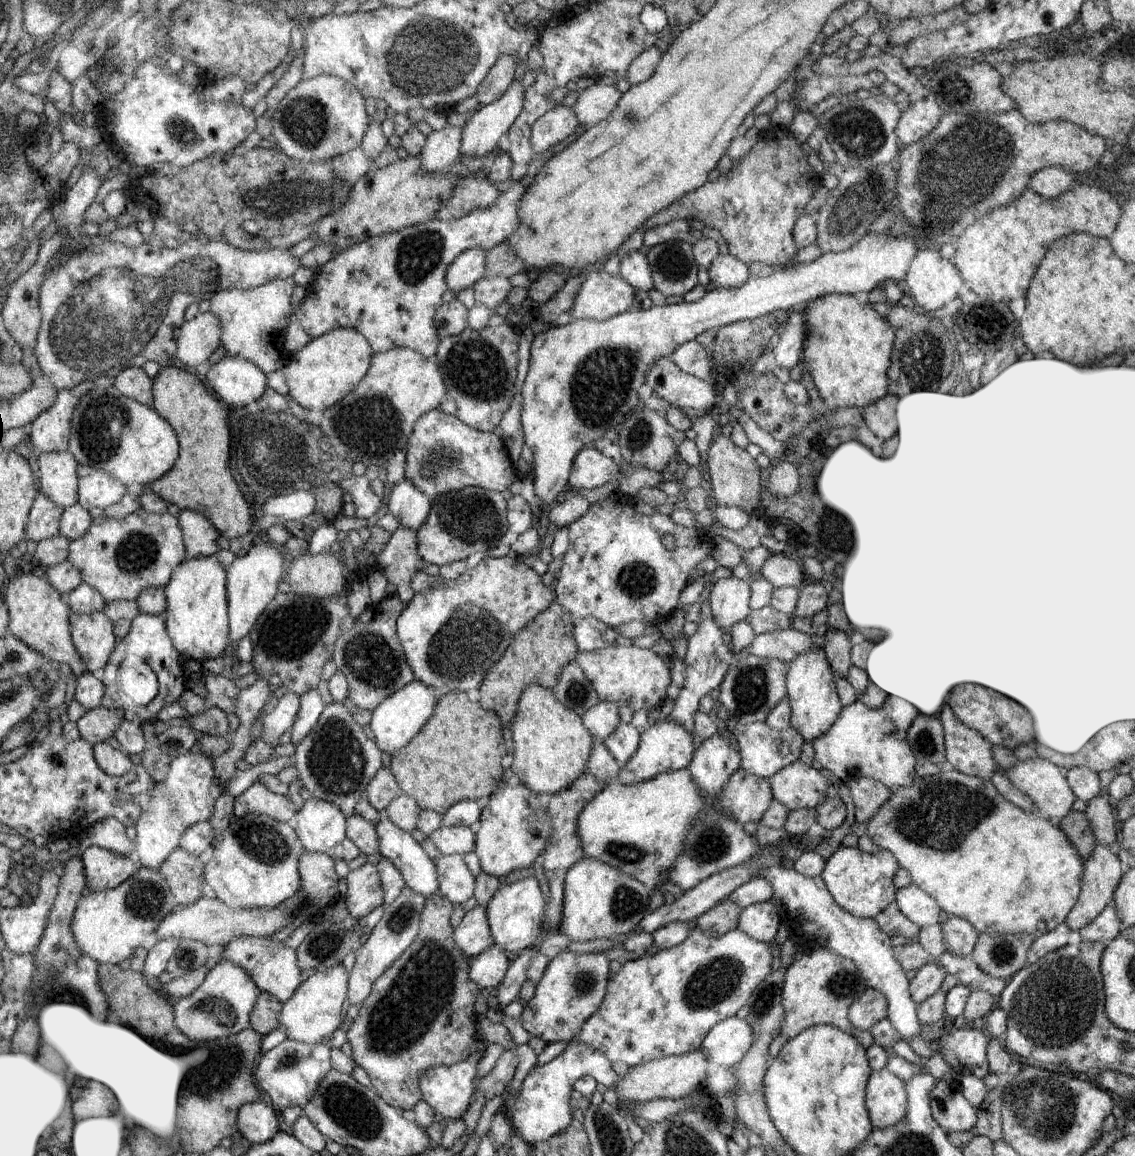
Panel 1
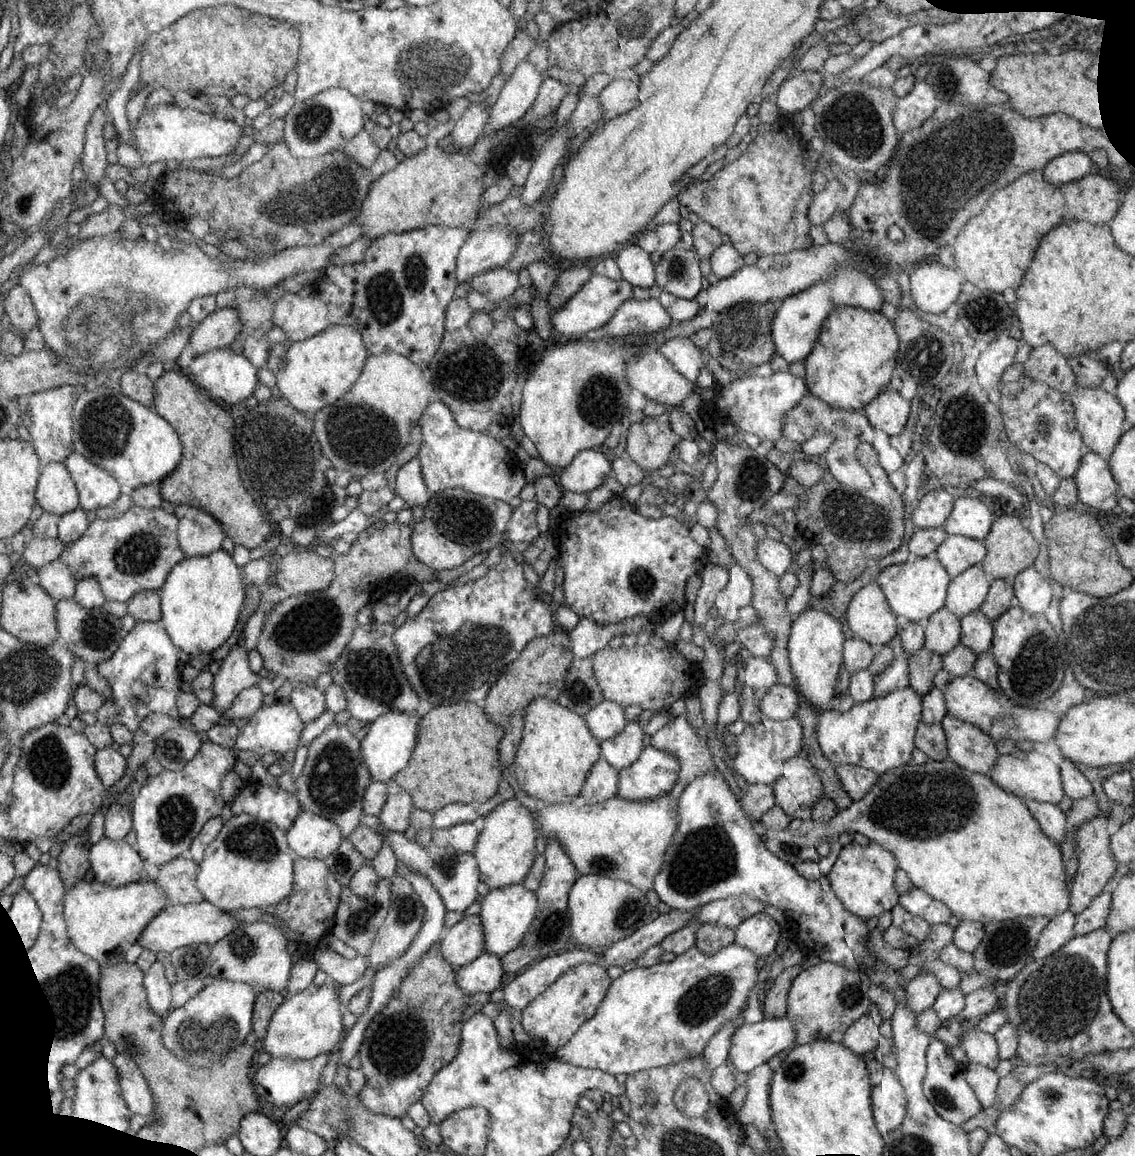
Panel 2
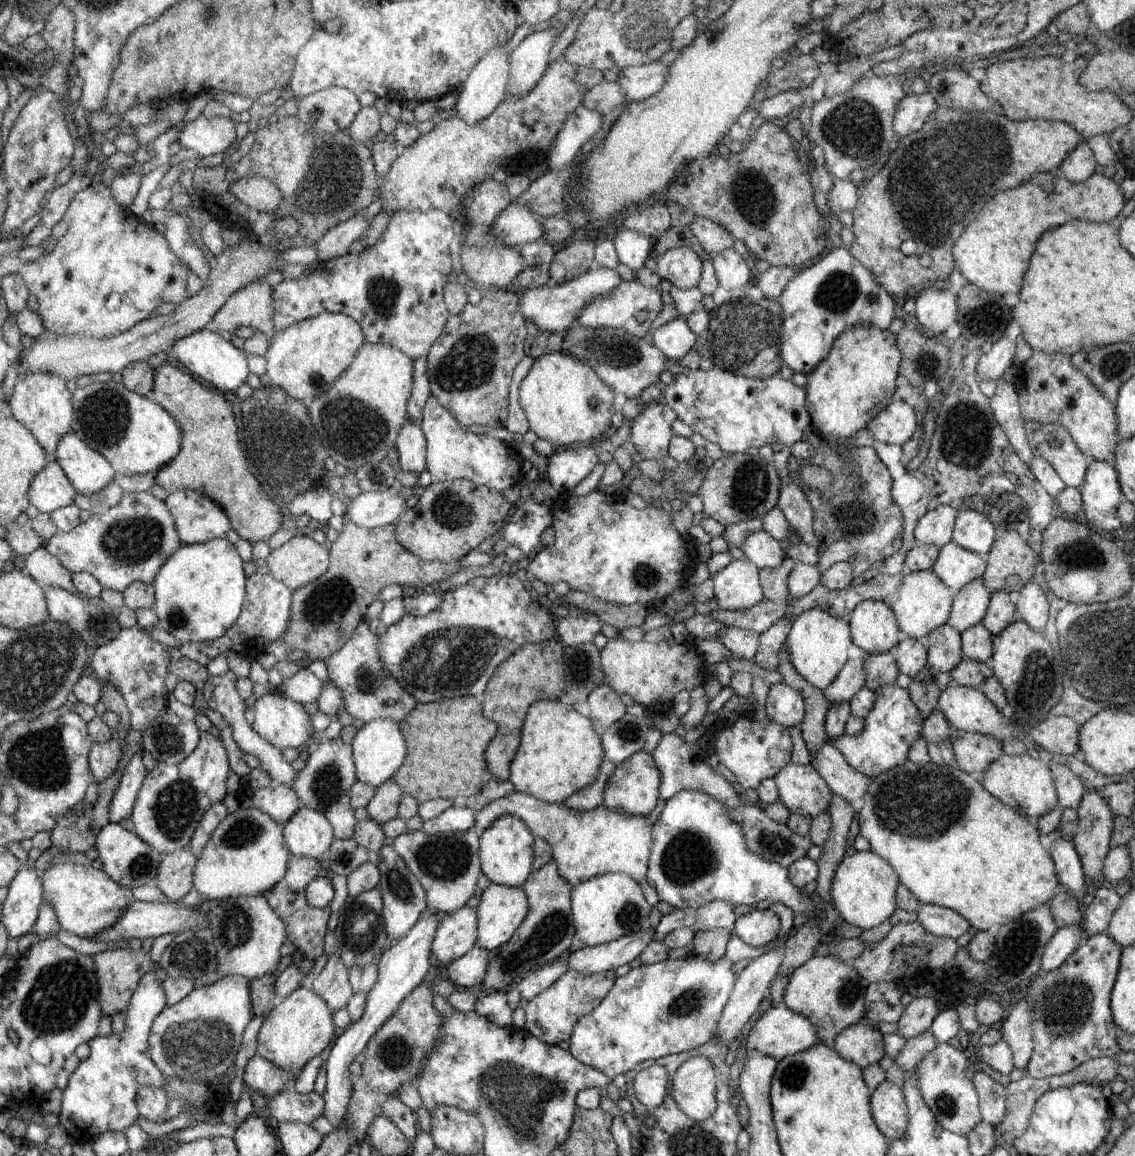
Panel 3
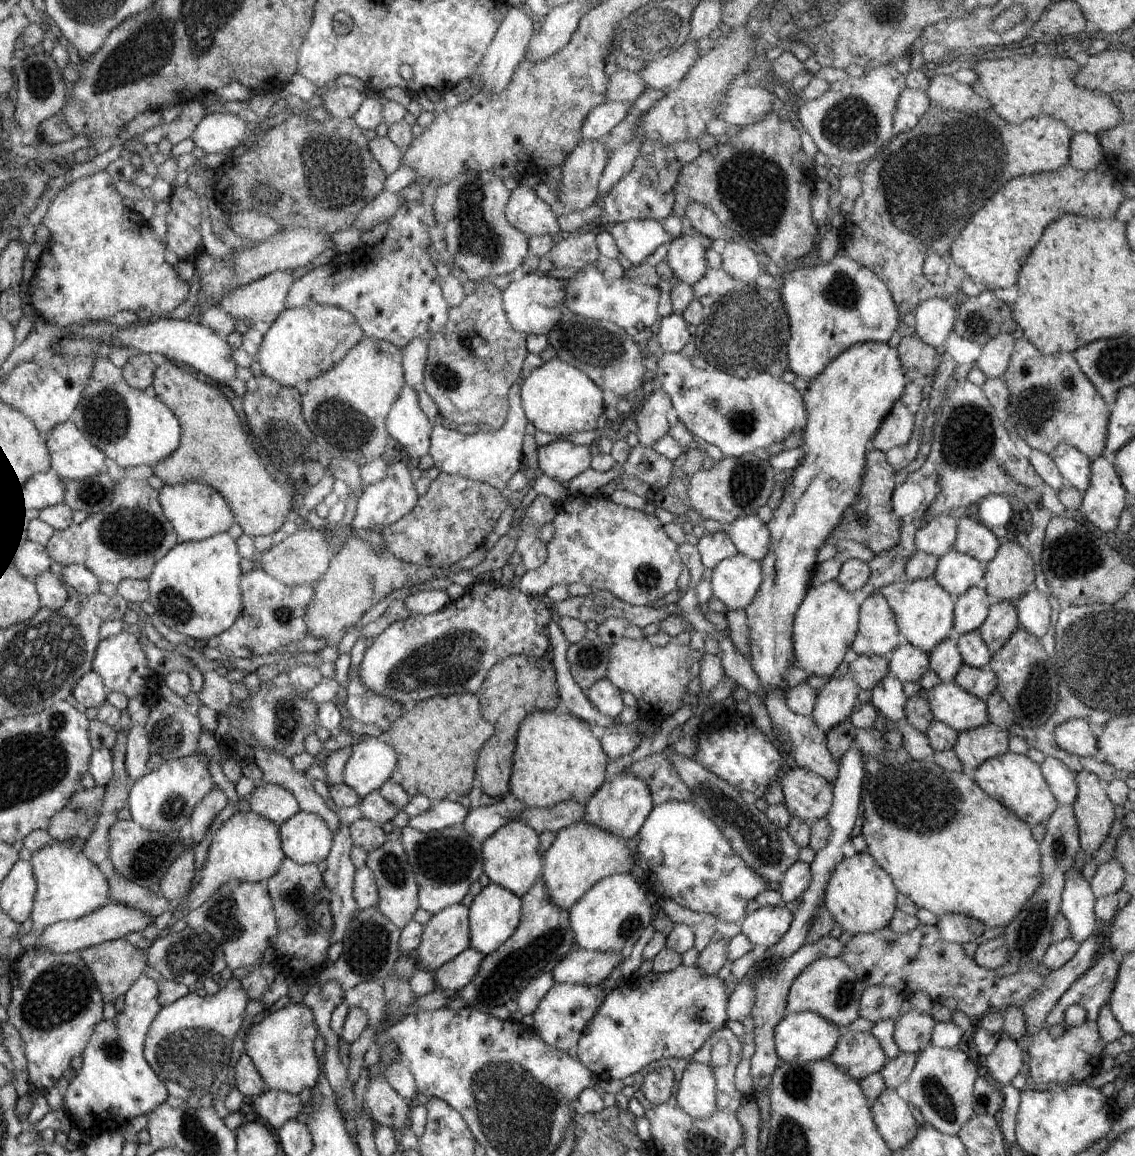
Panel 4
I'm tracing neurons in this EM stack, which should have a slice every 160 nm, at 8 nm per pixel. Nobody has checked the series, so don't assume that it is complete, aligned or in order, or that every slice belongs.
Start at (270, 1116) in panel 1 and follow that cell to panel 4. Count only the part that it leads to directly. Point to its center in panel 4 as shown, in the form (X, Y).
(255, 1144)

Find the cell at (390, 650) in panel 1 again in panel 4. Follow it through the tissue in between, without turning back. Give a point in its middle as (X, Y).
(365, 706)

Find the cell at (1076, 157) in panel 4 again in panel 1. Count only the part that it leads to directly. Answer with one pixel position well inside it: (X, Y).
(1052, 182)

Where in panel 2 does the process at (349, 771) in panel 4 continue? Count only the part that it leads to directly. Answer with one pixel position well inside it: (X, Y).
(386, 750)

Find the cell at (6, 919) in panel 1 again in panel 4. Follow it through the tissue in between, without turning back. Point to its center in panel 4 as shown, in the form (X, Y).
(19, 891)

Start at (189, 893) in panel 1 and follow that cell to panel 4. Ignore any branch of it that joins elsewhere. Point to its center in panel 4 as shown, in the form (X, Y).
(179, 879)

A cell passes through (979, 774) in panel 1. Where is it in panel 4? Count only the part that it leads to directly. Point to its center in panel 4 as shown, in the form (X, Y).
(973, 748)

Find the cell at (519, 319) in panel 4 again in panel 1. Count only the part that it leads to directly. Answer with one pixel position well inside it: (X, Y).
(603, 296)

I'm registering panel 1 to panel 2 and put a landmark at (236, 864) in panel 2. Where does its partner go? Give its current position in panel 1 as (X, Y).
(235, 858)

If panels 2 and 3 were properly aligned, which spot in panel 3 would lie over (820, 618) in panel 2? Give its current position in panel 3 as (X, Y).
(821, 624)

